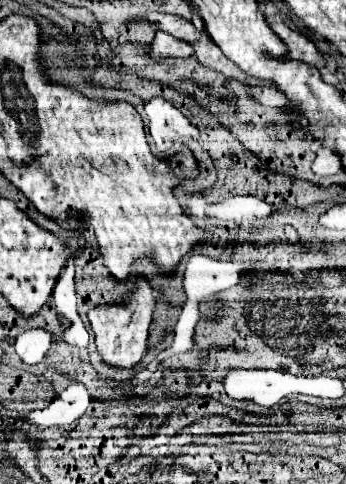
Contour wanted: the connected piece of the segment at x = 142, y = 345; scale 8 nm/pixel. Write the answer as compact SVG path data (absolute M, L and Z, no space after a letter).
M137 278L137 288L131 294L129 304L101 306L87 312L87 318L95 332L95 344L97 344L99 356L107 366L129 370L141 362L147 350L147 330L151 324L153 308L155 308L155 290L149 286L147 280Z

